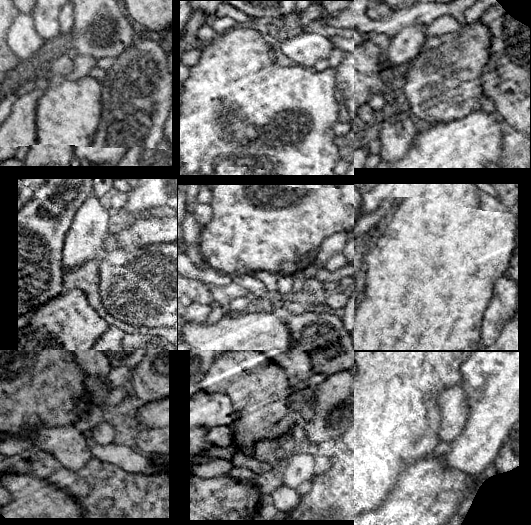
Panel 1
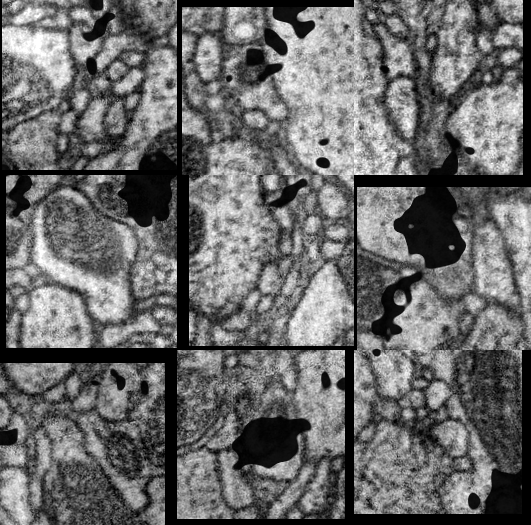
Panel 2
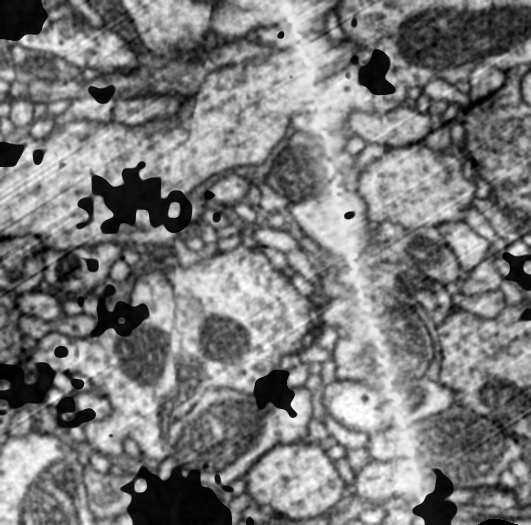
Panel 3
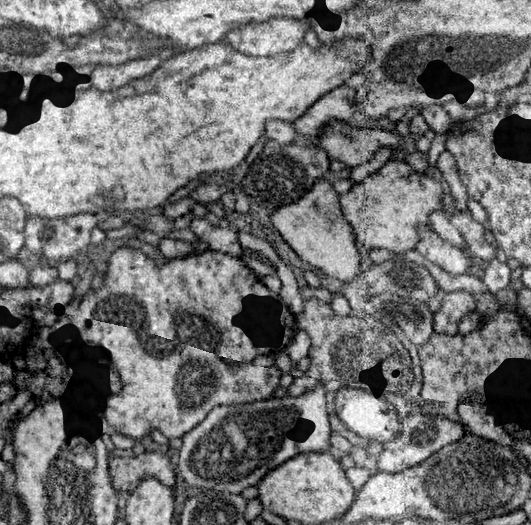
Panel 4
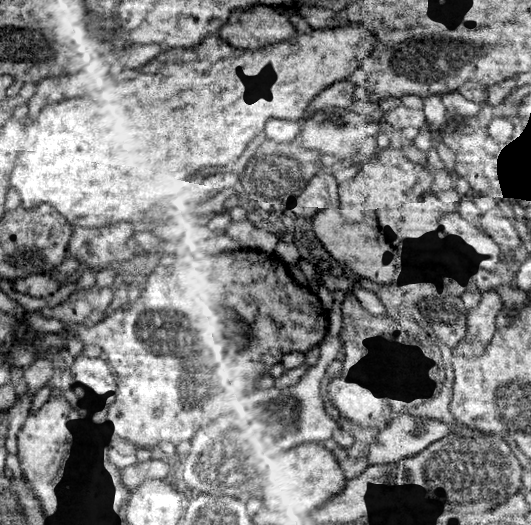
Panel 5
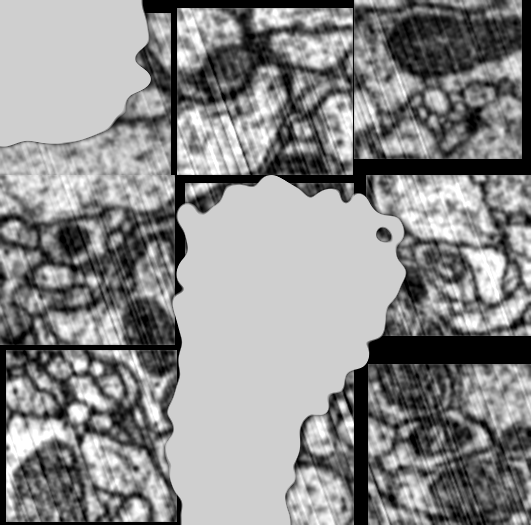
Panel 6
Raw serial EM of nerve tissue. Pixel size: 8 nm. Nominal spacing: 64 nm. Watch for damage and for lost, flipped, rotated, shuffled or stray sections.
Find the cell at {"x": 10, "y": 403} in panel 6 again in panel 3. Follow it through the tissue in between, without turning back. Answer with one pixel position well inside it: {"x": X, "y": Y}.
{"x": 23, "y": 423}

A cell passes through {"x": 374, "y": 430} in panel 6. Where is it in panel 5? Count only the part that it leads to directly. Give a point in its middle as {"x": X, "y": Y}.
{"x": 364, "y": 407}

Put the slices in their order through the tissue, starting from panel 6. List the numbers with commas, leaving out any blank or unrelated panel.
6, 2, 3, 4, 5, 1

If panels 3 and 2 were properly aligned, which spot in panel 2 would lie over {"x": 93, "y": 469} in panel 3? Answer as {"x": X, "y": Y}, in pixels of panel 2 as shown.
{"x": 55, "y": 122}

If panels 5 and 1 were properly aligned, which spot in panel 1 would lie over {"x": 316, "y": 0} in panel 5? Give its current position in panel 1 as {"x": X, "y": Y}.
{"x": 414, "y": 488}

